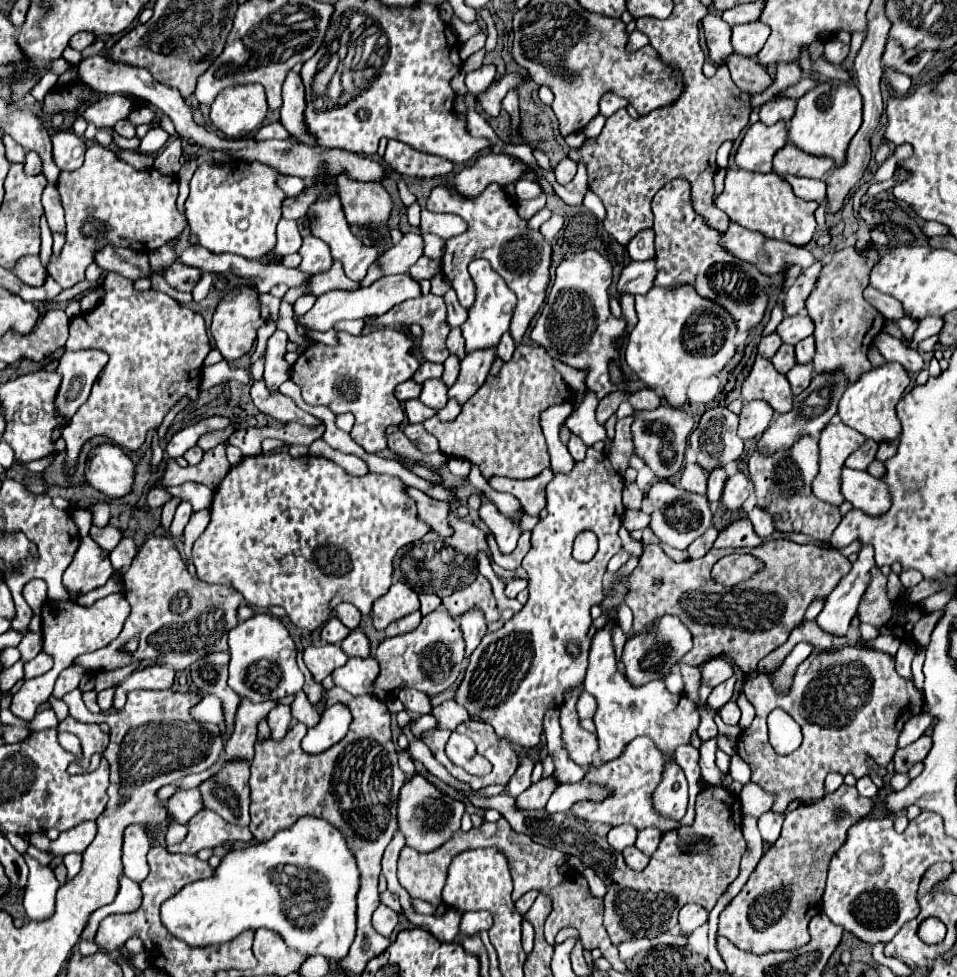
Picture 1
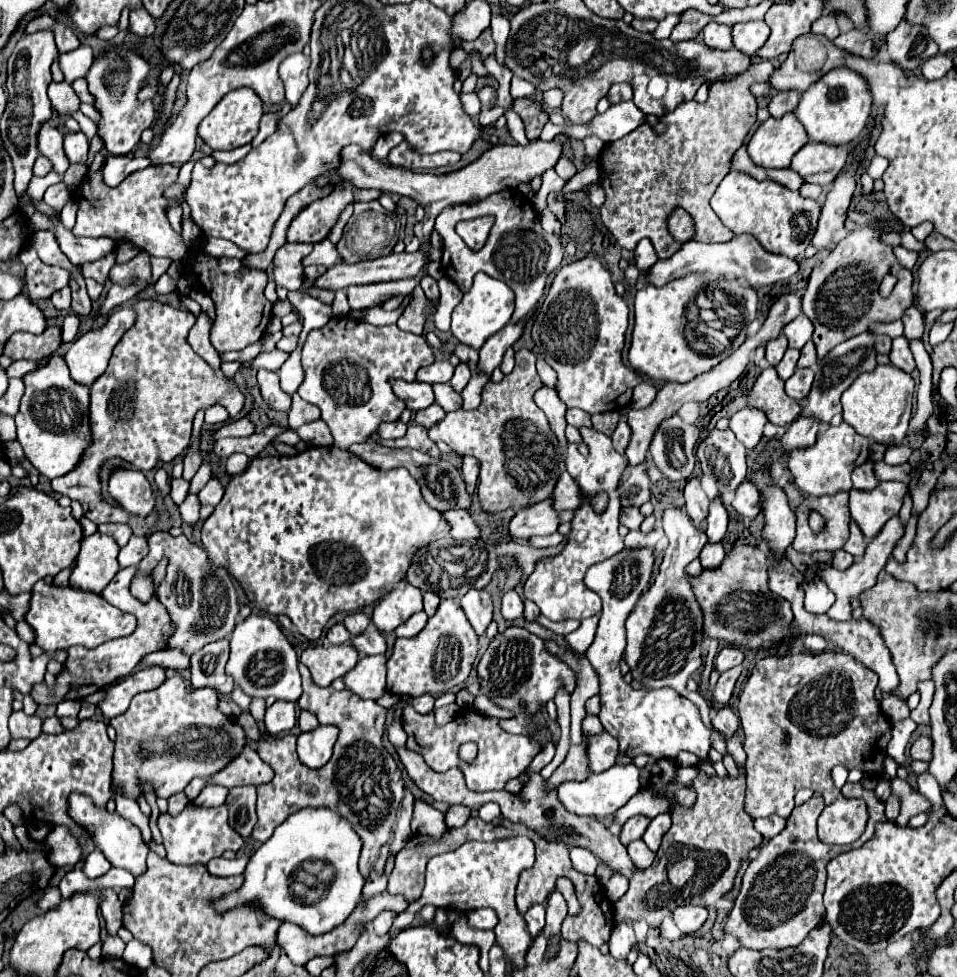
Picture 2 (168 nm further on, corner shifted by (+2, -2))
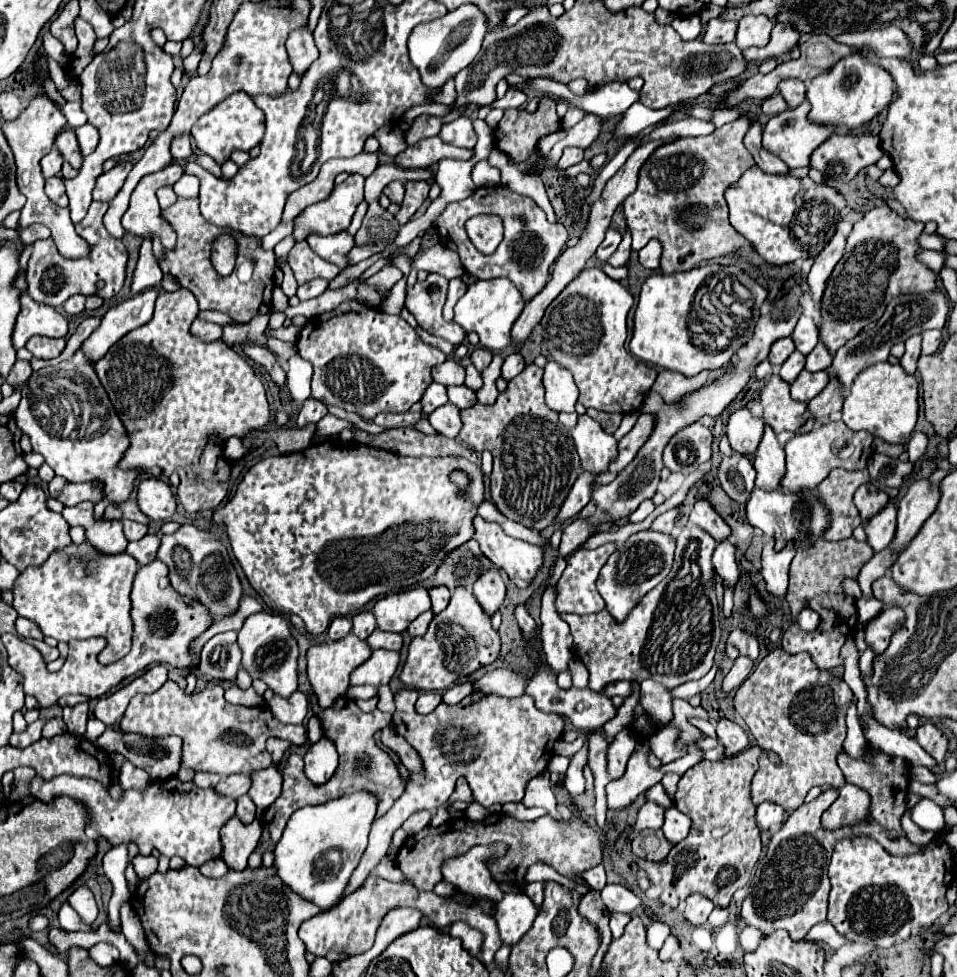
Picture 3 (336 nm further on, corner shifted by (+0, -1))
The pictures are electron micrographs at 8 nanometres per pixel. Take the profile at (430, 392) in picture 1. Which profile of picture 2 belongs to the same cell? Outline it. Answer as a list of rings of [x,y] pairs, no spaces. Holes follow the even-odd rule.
[[[437,383],[433,385],[433,391],[435,391],[435,401],[445,409],[445,411],[455,411],[455,409],[461,409],[463,405],[463,397],[453,389],[449,387],[449,383]]]

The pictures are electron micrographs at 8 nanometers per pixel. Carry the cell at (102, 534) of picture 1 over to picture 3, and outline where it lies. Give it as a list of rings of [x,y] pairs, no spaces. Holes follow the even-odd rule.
[[[123,520],[121,524],[123,524],[123,532],[125,532],[127,540],[139,540],[141,536],[147,534],[145,524],[137,524],[137,522],[131,522],[131,520]]]

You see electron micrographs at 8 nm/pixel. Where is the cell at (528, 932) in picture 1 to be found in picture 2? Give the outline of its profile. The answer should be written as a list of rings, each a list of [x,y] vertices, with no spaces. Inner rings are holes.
[[[539,903],[539,905],[531,905],[529,911],[523,915],[525,921],[527,921],[527,931],[531,937],[535,937],[543,925],[545,925],[545,905]]]

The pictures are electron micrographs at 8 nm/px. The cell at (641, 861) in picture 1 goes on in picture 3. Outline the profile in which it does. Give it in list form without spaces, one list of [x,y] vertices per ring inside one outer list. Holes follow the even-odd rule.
[[[643,830],[633,838],[633,854],[643,860],[659,862],[669,854],[671,848],[673,844],[665,840],[661,830]]]

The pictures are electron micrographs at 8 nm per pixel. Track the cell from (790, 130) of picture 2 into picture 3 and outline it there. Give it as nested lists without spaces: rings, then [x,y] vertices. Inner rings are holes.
[[[803,102],[801,106],[797,106],[795,110],[785,110],[773,118],[769,118],[769,122],[763,128],[763,148],[769,150],[771,154],[779,156],[789,168],[801,168],[801,166],[809,166],[809,156],[811,152],[823,144],[829,134],[833,132],[831,126],[821,126],[821,124],[813,124],[807,120],[807,112],[809,112],[809,102]]]

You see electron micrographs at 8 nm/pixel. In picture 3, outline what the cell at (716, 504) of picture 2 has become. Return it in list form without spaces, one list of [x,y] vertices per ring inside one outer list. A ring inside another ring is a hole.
[[[729,540],[717,544],[713,552],[713,566],[723,578],[723,584],[735,586],[735,582],[739,580],[739,568],[735,564],[735,546]]]

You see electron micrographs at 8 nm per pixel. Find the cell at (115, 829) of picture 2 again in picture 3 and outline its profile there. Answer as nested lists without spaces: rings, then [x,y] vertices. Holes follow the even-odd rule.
[[[39,776],[31,782],[29,790],[41,802],[53,802],[53,798],[73,798],[87,808],[87,828],[93,828],[101,838],[105,838],[111,846],[131,844],[135,842],[139,854],[147,856],[153,848],[171,858],[173,854],[181,856],[191,866],[203,866],[205,862],[219,858],[223,852],[221,844],[221,828],[235,814],[235,800],[221,798],[215,790],[195,788],[193,782],[181,784],[175,778],[153,782],[145,794],[125,790],[123,800],[115,802],[109,798],[107,788],[91,778],[73,778],[73,776],[57,776],[51,782],[41,780]]]

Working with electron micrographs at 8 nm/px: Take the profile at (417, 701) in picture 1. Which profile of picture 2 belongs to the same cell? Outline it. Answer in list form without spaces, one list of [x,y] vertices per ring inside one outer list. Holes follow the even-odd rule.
[[[421,695],[421,697],[403,697],[407,703],[411,703],[415,707],[415,711],[419,713],[429,713],[433,711],[433,703],[435,699],[431,695]]]

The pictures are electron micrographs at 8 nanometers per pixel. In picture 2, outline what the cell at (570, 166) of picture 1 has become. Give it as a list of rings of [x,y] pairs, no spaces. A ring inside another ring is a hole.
[[[561,157],[561,159],[557,161],[555,171],[557,171],[557,175],[559,175],[559,177],[563,177],[563,179],[571,179],[571,177],[577,173],[577,169],[575,169],[573,161],[571,161],[571,159],[567,159],[567,157]]]

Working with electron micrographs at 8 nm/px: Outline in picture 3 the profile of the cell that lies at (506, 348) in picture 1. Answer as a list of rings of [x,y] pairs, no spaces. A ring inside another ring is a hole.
[[[513,352],[513,354],[509,354],[507,358],[505,358],[505,362],[503,362],[503,372],[501,372],[501,376],[505,378],[505,380],[511,380],[511,378],[515,378],[521,370],[525,368],[525,362],[523,362],[523,356],[519,354],[519,352]]]

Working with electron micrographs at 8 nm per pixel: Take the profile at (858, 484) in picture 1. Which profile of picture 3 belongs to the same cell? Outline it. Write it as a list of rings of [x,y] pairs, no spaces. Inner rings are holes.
[[[889,498],[889,502],[885,504],[885,510],[877,512],[873,518],[867,518],[863,522],[863,528],[865,528],[865,534],[867,534],[867,542],[871,544],[871,548],[875,552],[881,552],[893,540],[895,524],[897,524],[895,518],[897,518],[897,500]]]

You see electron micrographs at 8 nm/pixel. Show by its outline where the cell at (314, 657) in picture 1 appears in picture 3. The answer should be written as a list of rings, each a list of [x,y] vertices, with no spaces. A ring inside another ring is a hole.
[[[349,634],[337,642],[311,646],[307,650],[307,674],[309,674],[309,682],[315,690],[315,694],[319,698],[319,706],[323,706],[323,708],[331,706],[331,702],[335,702],[339,696],[343,696],[349,686],[349,674],[357,666],[361,666],[369,656],[371,656],[371,648],[367,646],[365,640],[357,638],[355,634]]]

